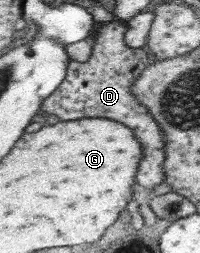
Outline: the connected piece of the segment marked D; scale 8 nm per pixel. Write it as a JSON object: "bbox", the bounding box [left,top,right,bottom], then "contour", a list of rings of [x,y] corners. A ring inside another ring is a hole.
{"bbox":[43,21,166,188],"contour":[[[120,21],[107,22],[98,25],[91,32],[91,36],[95,38],[94,48],[90,60],[86,62],[70,61],[67,70],[67,78],[64,80],[60,88],[56,90],[51,97],[48,97],[43,104],[43,110],[49,115],[54,114],[62,121],[78,121],[83,118],[109,118],[118,122],[124,122],[126,126],[130,126],[136,136],[140,138],[142,146],[144,146],[144,162],[140,164],[140,178],[138,182],[146,188],[156,188],[162,185],[166,178],[164,172],[164,162],[166,162],[166,150],[164,150],[164,140],[162,140],[162,132],[158,122],[154,120],[152,114],[148,114],[150,110],[146,105],[140,102],[133,90],[134,83],[137,78],[148,68],[150,58],[146,54],[145,48],[132,48],[126,42],[126,33],[128,32],[128,23],[125,25]]]}

